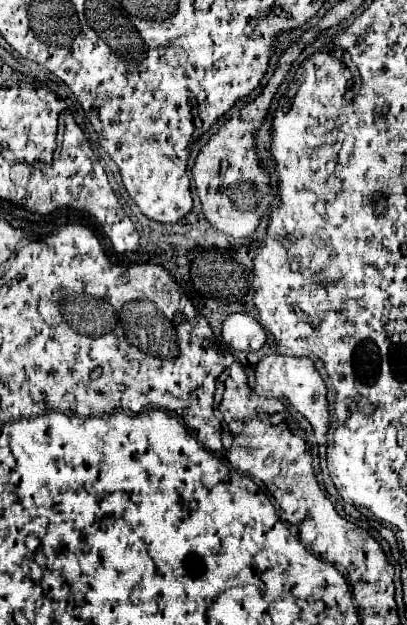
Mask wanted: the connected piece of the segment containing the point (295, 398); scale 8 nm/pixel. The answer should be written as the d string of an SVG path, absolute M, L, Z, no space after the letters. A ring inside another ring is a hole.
M279 354L265 356L265 358L255 366L255 380L257 380L259 393L262 393L261 400L263 400L263 398L277 398L277 400L279 400L278 398L285 398L285 400L289 400L289 402L311 422L314 435L319 441L319 458L323 484L327 493L335 497L336 500L342 504L343 500L329 476L326 462L326 434L327 430L329 430L329 423L331 422L329 402L327 402L327 388L325 388L325 382L323 382L323 378L319 376L315 364L313 364L313 360L309 360L309 358L279 356ZM268 392L271 396L267 395Z

